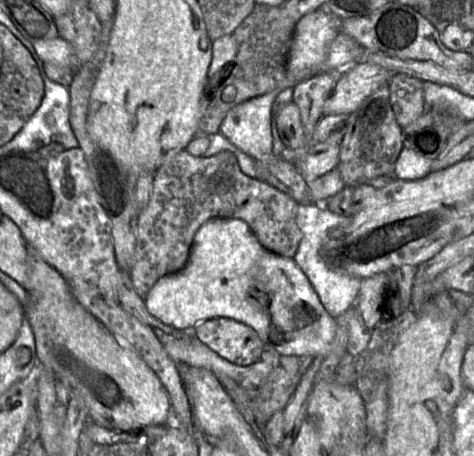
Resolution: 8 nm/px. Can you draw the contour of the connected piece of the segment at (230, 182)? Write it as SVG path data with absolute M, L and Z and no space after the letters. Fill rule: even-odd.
M182 150L167 159L154 173L148 203L140 213L134 261L130 270L132 284L144 300L161 277L183 269L188 261L195 233L212 218L241 219L249 225L258 241L266 249L285 257L295 255L301 238L301 232L296 223L299 204L269 183L244 174L233 153L222 151L211 157L205 157L193 156L186 150Z

